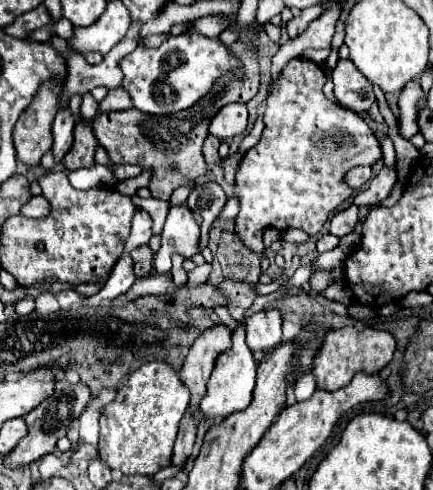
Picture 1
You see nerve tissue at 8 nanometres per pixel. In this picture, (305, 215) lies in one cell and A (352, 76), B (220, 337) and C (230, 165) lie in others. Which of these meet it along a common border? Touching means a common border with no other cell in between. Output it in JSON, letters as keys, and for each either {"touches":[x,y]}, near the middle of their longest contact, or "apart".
{"A":{"touches":[349,109]},"B":"apart","C":{"touches":[237,168]}}

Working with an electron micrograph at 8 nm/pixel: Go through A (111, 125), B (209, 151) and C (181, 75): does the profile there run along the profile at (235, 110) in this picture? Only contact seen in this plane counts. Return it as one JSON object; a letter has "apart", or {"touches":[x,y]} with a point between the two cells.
{"A":{"touches":[220,109]},"B":{"touches":[215,136]},"C":"apart"}

